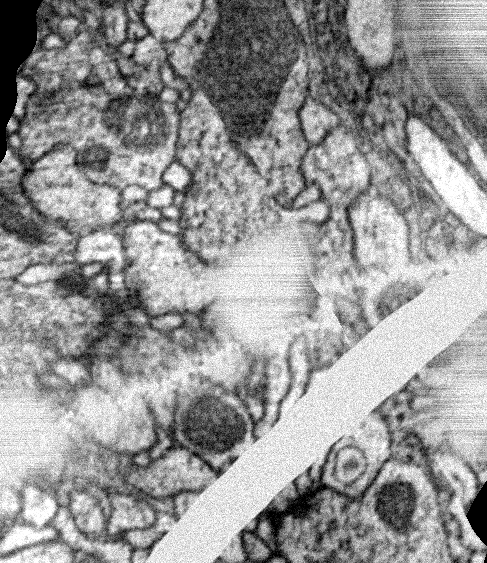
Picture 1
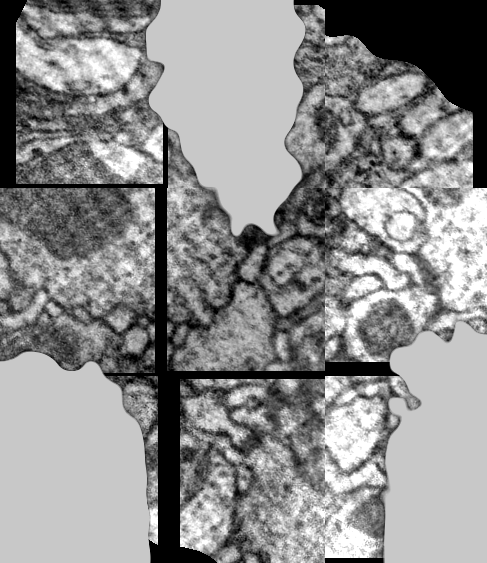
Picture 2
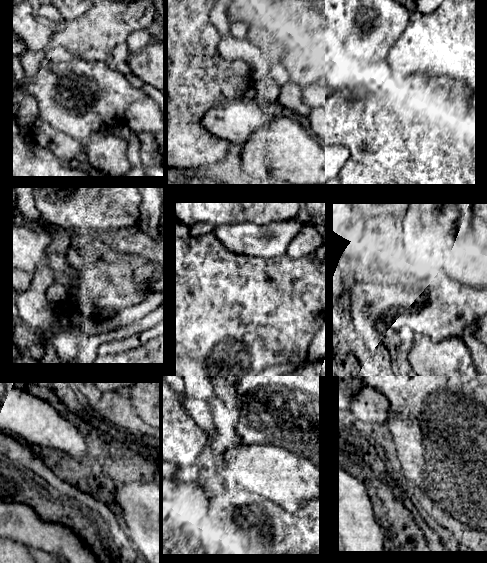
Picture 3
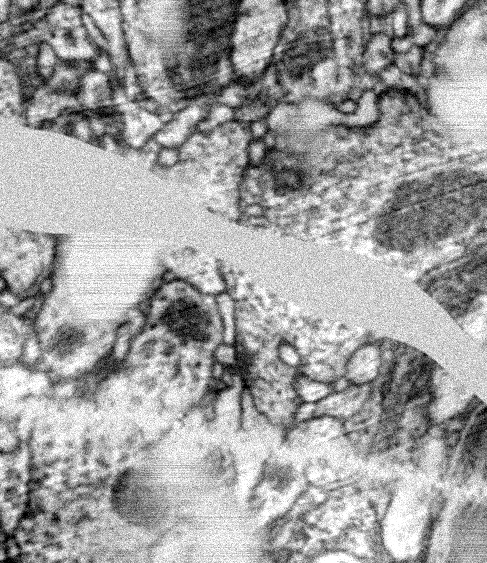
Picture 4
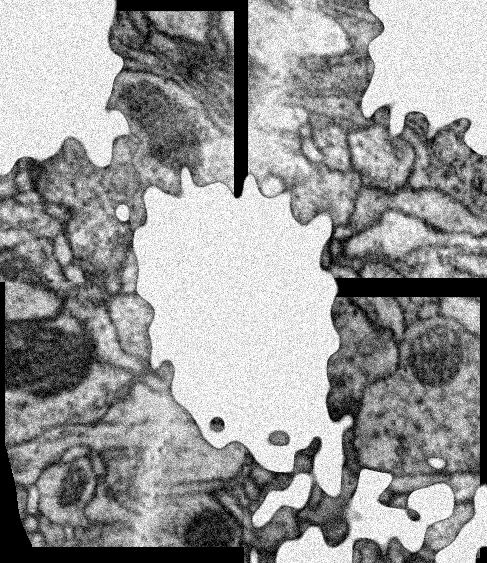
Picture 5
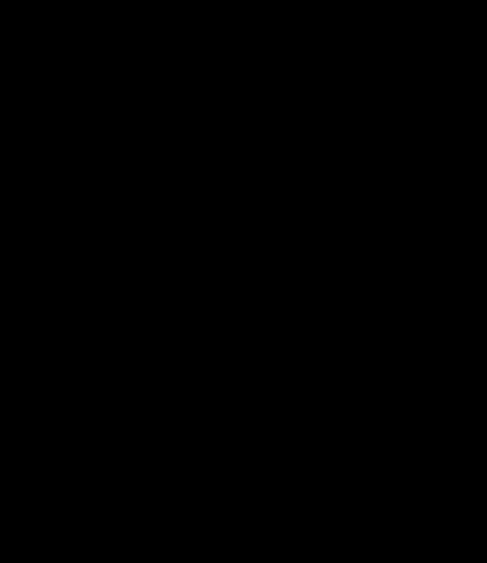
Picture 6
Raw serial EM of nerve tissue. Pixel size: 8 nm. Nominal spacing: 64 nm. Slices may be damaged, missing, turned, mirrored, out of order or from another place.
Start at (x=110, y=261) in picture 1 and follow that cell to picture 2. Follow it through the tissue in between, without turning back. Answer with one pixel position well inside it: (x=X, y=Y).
(x=205, y=411)

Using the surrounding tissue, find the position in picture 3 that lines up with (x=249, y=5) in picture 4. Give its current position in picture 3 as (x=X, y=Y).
(x=313, y=475)

